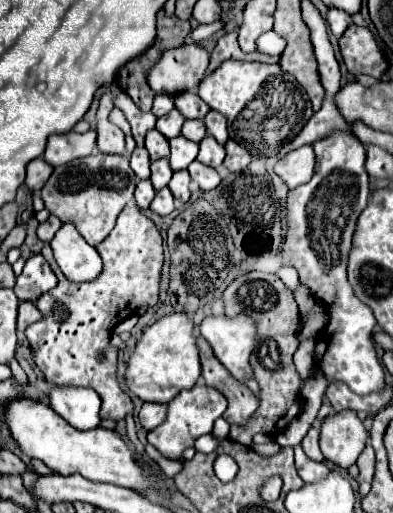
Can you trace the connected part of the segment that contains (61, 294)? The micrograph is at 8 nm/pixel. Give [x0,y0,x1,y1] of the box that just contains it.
[25,204,163,420]

